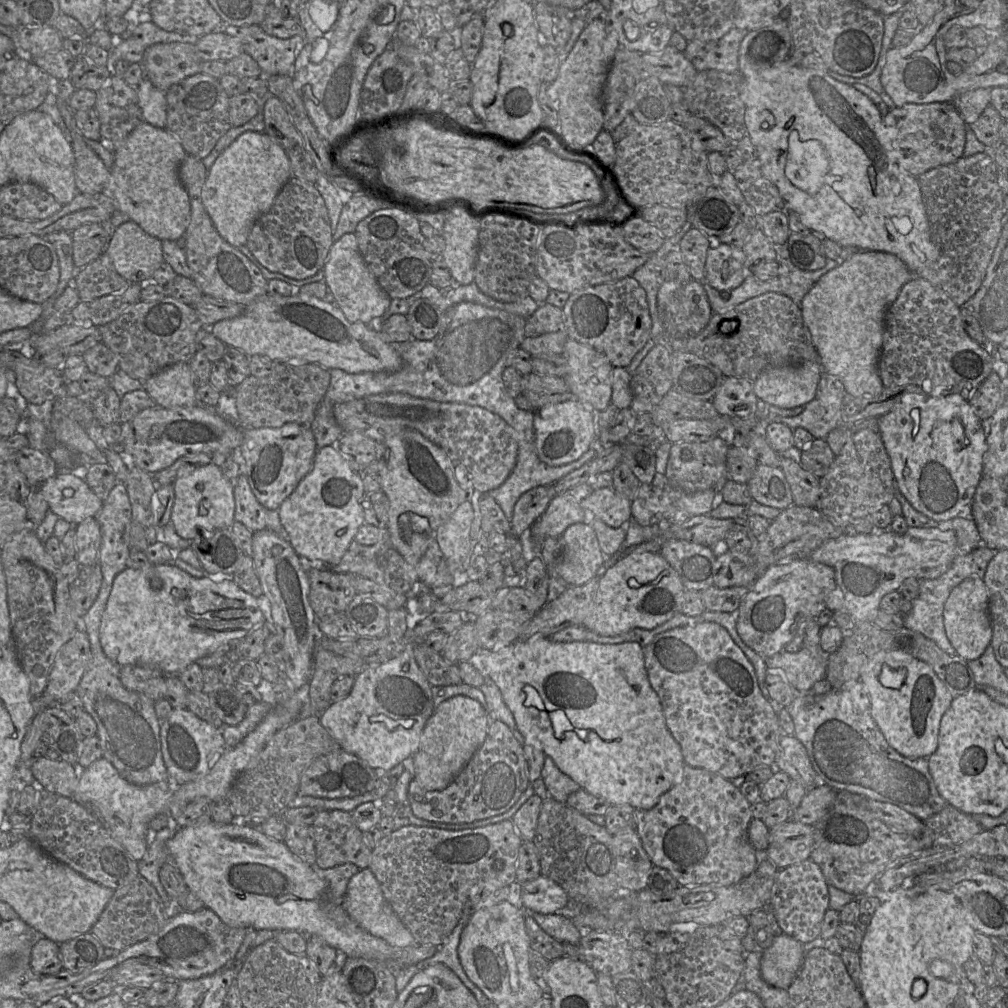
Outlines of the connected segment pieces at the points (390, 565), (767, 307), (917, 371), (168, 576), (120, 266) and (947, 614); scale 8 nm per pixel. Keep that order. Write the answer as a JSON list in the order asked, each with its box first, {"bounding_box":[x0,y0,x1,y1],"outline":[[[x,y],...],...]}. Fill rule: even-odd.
[{"bounding_box":[329,524,418,594],"outline":[[[363,524],[359,528],[340,563],[329,567],[333,572],[371,579],[402,594],[409,593],[414,583],[418,581],[414,568],[393,546],[387,528],[378,528],[369,524]]]},{"bounding_box":[686,292,819,382],"outline":[[[775,292],[751,298],[725,313],[713,313],[707,326],[698,335],[687,339],[686,350],[719,368],[725,377],[745,378],[751,382],[754,382],[768,367],[801,365],[804,362],[819,361],[809,330],[803,322],[800,307],[788,296]],[[728,319],[737,321],[737,330],[718,335],[717,326],[721,321]]]},{"bounding_box":[878,277,993,401],"outline":[[[913,277],[901,288],[883,320],[878,373],[884,389],[914,385],[922,388],[921,394],[924,395],[957,394],[968,401],[975,389],[993,372],[992,362],[991,344],[981,346],[966,334],[960,318],[960,307],[941,289],[919,277]]]},{"bounding_box":[99,563,267,675],"outline":[[[172,563],[152,565],[150,568],[126,568],[119,573],[112,585],[111,593],[109,595],[105,610],[102,615],[99,636],[100,643],[105,655],[119,666],[138,665],[152,670],[156,670],[163,675],[177,675],[191,663],[196,662],[197,659],[202,658],[216,651],[224,645],[233,645],[234,642],[241,640],[250,632],[255,630],[262,623],[267,621],[267,611],[265,608],[259,606],[257,598],[243,591],[234,581],[233,577],[218,577],[213,575],[206,575],[202,578],[196,578],[184,572]],[[158,576],[162,581],[160,589],[153,589],[150,581],[152,577]]]},{"bounding_box":[105,221,164,285],"outline":[[[134,221],[115,229],[105,253],[120,276],[141,285],[150,281],[164,262],[162,240],[145,232]]]},{"bounding_box":[943,576,992,661],"outline":[[[970,576],[953,588],[944,605],[943,619],[946,635],[957,655],[966,661],[978,659],[992,639],[988,591],[982,578]]]}]

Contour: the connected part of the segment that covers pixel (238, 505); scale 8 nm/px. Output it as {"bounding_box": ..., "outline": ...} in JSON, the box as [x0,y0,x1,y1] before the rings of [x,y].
{"bounding_box":[231,476,287,540],"outline":[[[239,476],[231,480],[234,489],[234,519],[242,523],[251,532],[270,530],[287,540],[287,533],[280,521],[278,510],[270,510],[262,506],[254,496],[247,476]]]}

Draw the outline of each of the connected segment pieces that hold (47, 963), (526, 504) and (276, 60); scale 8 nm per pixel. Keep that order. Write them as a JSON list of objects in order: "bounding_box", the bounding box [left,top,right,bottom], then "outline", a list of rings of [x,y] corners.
[{"bounding_box":[30,934,63,975],"outline":[[[35,934],[30,967],[37,974],[56,975],[63,968],[60,955],[60,944]]]},{"bounding_box":[511,485,556,537],"outline":[[[554,485],[538,486],[524,493],[514,506],[511,533],[519,537],[528,531],[556,495]]]},{"bounding_box":[214,23,305,78],"outline":[[[221,23],[214,32],[237,37],[260,66],[264,77],[287,75],[293,78],[296,56],[305,45],[300,35],[280,39],[267,34],[260,25],[234,26]]]}]

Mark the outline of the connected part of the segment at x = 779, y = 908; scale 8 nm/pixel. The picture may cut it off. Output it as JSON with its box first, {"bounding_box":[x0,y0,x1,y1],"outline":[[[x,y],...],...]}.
{"bounding_box":[770,859,829,944],"outline":[[[807,859],[779,869],[772,889],[770,904],[782,933],[802,944],[820,936],[825,912],[829,909],[828,883],[820,867]]]}

